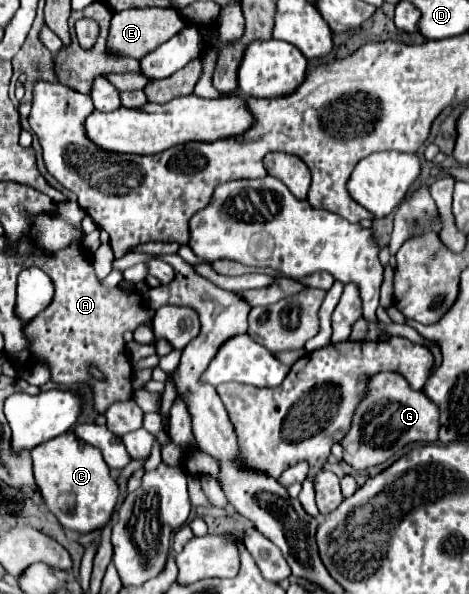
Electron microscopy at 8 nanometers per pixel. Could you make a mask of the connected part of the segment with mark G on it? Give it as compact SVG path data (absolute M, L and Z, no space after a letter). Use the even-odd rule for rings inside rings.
M379 372L369 380L367 392L359 402L349 432L339 442L343 446L343 462L355 470L383 464L411 442L433 444L439 436L439 406L423 392L413 390L397 372Z

